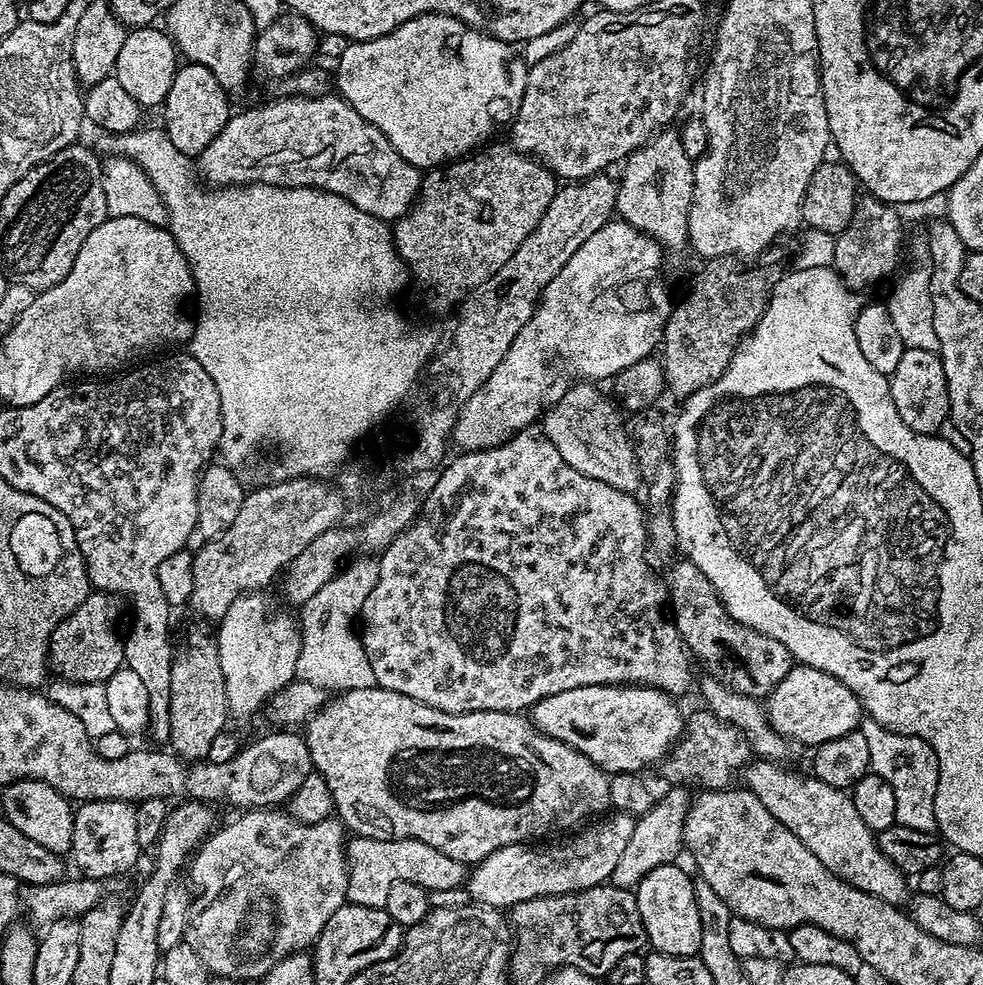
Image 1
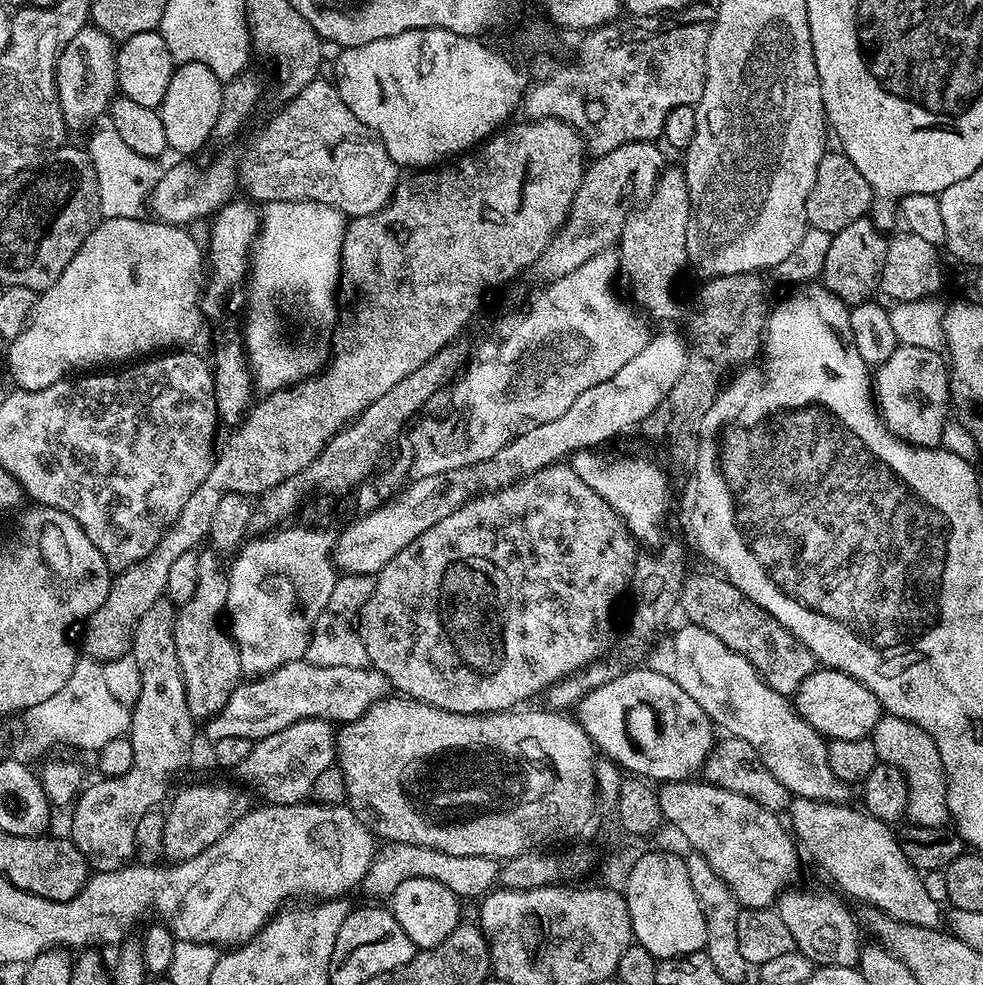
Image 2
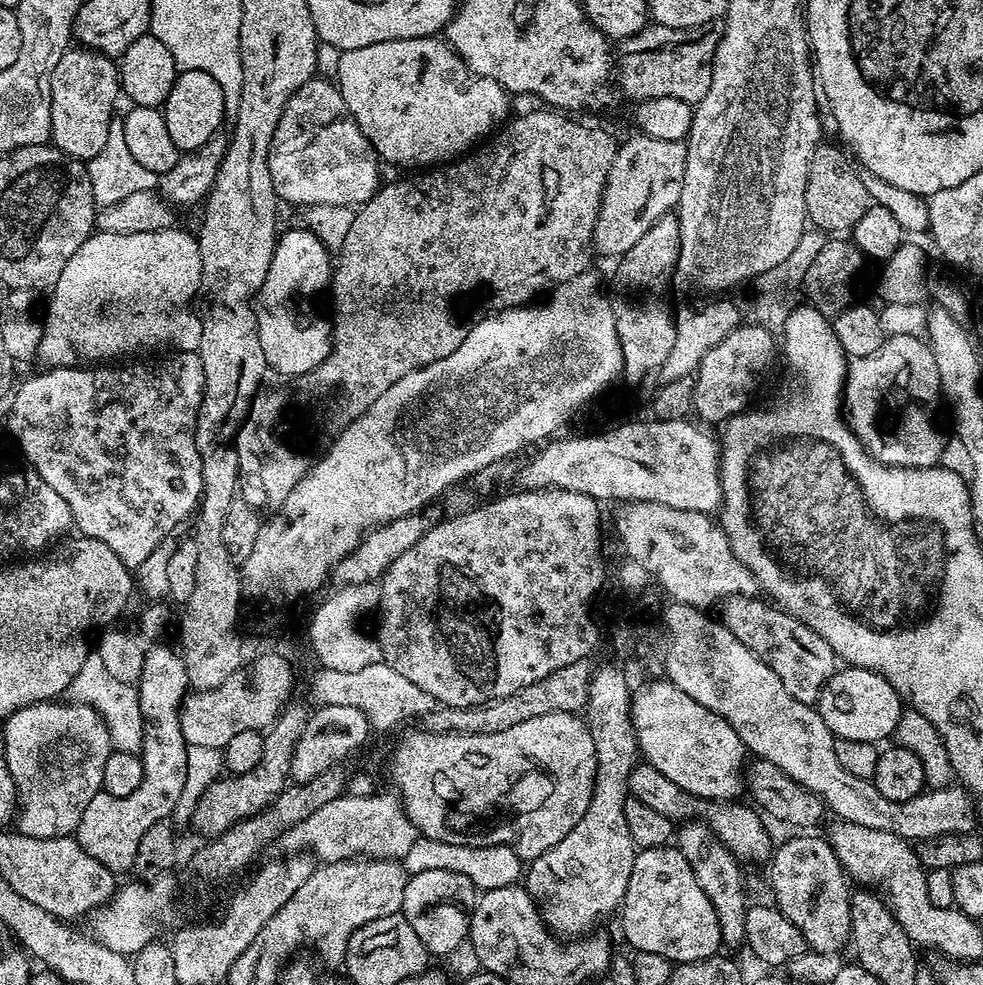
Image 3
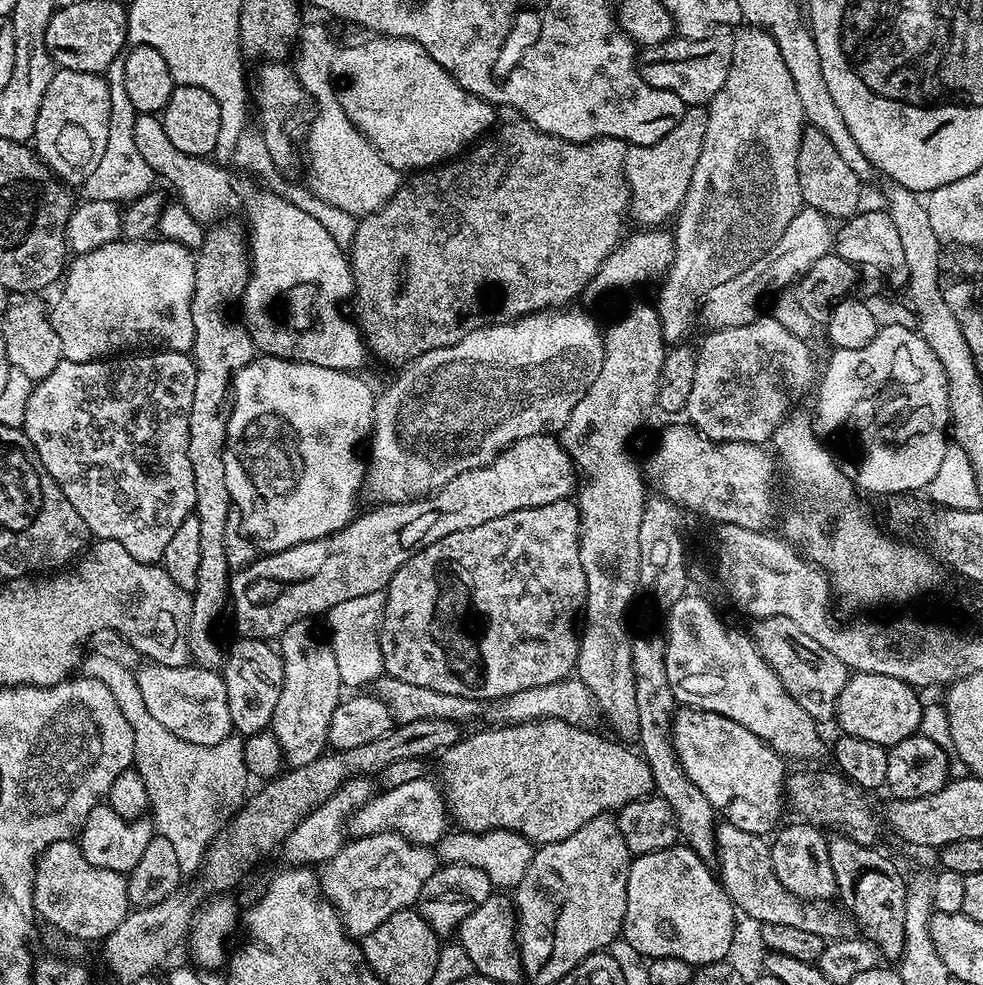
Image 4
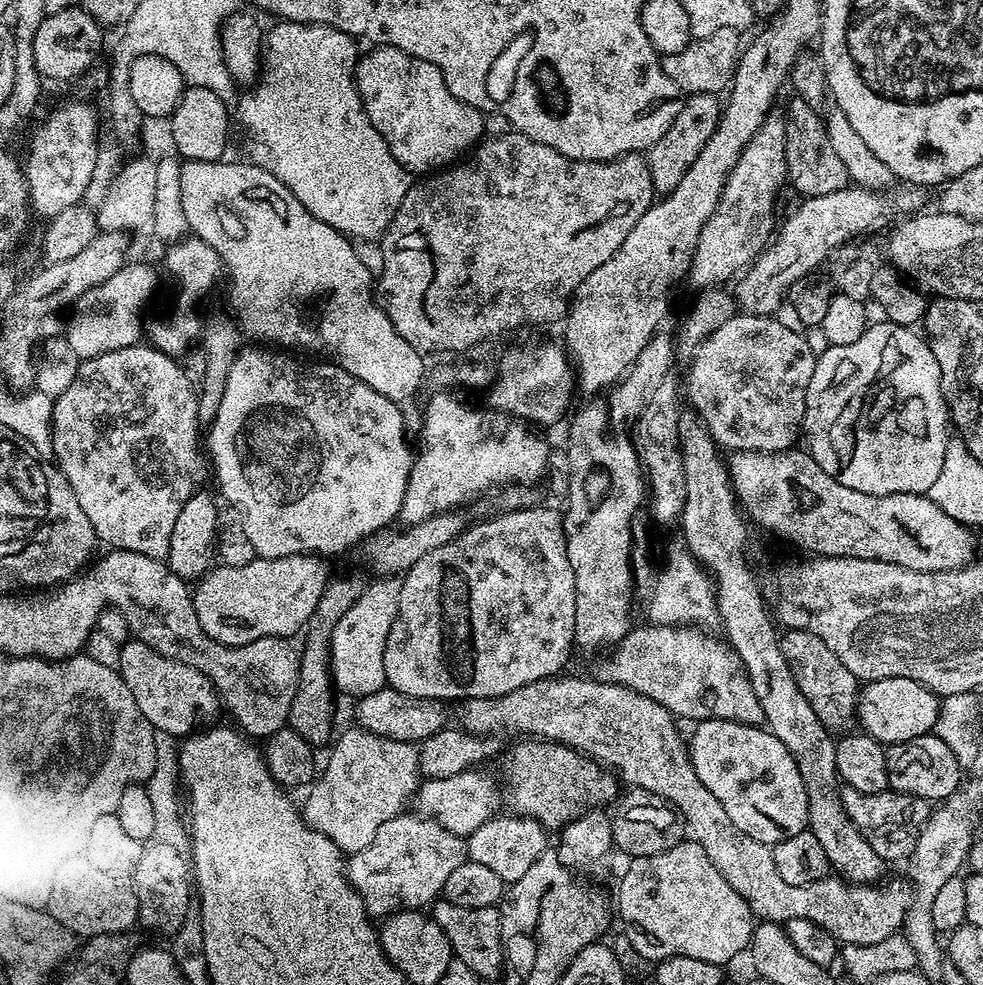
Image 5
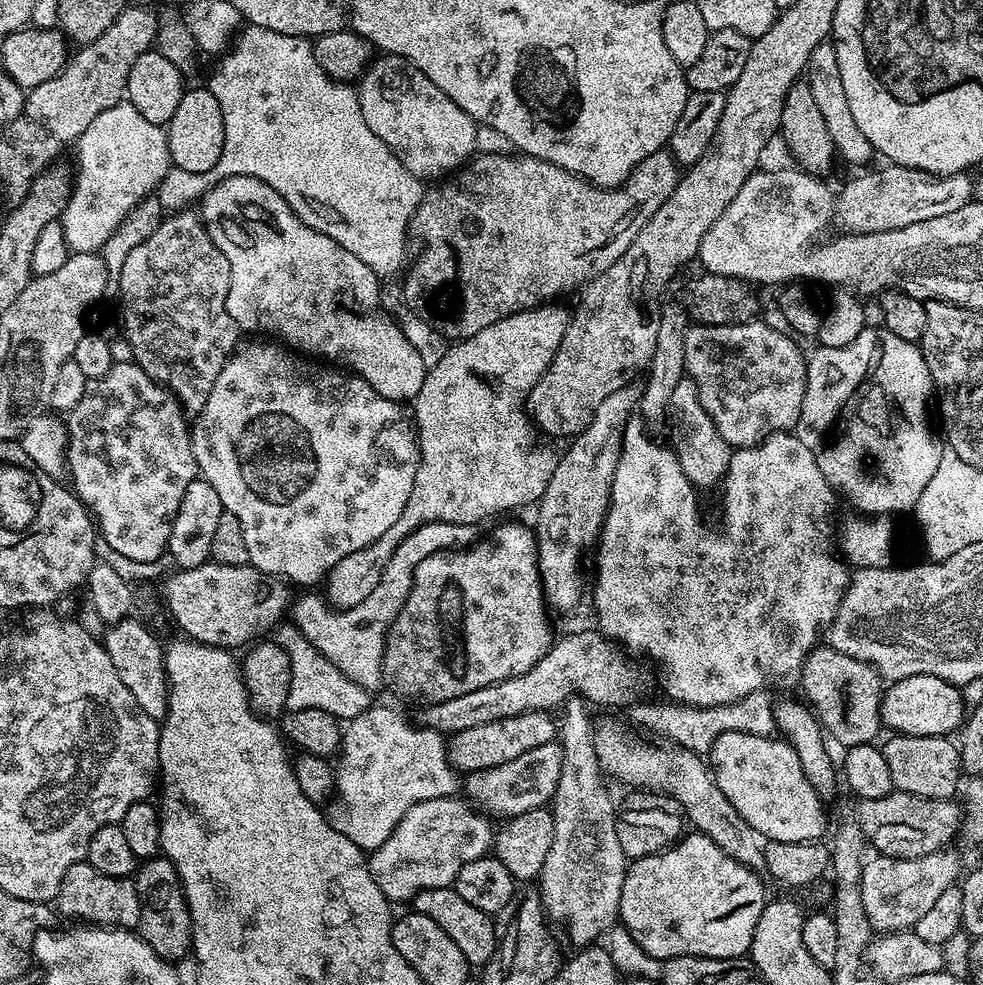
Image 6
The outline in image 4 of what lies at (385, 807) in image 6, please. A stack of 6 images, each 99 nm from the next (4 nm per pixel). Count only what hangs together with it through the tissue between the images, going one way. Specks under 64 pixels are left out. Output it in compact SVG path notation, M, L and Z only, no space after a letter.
M356 776L347 780L334 795L322 802L294 830L286 837L282 845L282 853L288 859L287 863L292 866L320 866L334 854L338 854L346 843L346 822L352 819L352 815L368 803L374 796L371 779L368 776Z

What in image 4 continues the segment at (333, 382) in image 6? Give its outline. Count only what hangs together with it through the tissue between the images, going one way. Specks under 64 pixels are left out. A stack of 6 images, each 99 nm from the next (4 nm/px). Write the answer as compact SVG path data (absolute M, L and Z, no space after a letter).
M257 355L232 378L232 409L226 426L224 457L226 458L226 487L230 490L235 511L240 514L240 526L244 533L253 540L261 553L281 552L290 546L326 538L342 530L357 515L356 499L366 484L366 464L360 461L360 443L369 439L374 418L374 406L377 393L356 372L334 370L330 366L314 366L297 360L283 360L277 356Z

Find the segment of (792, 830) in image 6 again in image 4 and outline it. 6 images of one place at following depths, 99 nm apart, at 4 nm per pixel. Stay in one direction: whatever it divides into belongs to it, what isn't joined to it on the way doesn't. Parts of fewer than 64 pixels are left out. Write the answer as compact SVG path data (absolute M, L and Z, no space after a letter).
M681 707L672 717L670 731L686 778L706 794L710 806L727 823L762 837L767 837L781 823L780 811L786 808L785 757L779 756L756 734L750 734L746 726L722 718L722 714L703 712L701 708Z

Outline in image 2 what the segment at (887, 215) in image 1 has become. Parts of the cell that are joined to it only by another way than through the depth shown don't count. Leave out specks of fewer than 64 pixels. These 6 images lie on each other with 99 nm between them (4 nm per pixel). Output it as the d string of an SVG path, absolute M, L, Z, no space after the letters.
M868 218L850 222L846 230L832 237L825 265L819 274L823 287L833 292L845 306L869 303L873 299L872 291L876 292L878 288L877 281L886 259L887 246L885 233L876 229Z

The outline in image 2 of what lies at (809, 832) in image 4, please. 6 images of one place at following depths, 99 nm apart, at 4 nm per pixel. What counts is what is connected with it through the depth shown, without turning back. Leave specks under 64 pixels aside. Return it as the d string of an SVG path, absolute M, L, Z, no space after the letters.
M796 888L793 892L785 890L780 893L774 907L794 937L796 951L810 958L813 965L854 968L860 963L860 928L851 910L843 904L845 901L832 892L807 892L804 888Z

